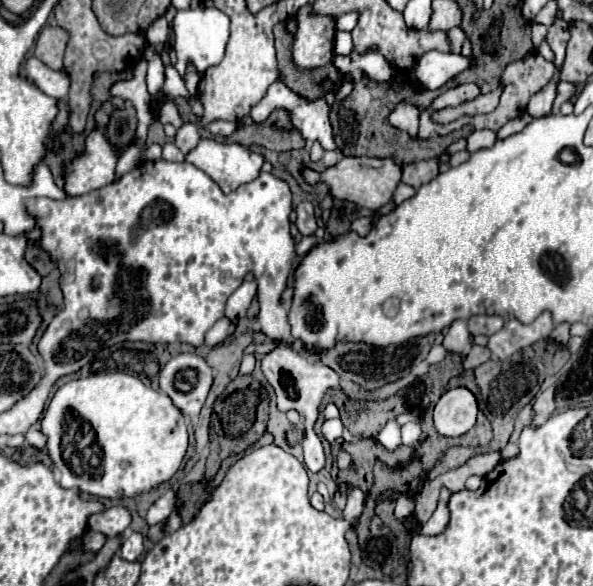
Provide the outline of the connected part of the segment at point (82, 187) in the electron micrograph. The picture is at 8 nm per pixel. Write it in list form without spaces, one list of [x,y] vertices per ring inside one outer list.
[[[108,97],[100,109],[96,111],[94,115],[94,123],[96,127],[88,133],[86,137],[86,153],[82,153],[82,157],[78,157],[78,161],[74,161],[74,165],[66,165],[66,177],[64,177],[64,191],[66,195],[84,195],[88,191],[94,191],[94,189],[100,189],[108,183],[114,181],[114,169],[116,169],[116,163],[120,159],[120,153],[118,149],[114,149],[114,145],[108,141],[108,123],[110,123],[110,115],[116,111],[116,109],[124,109],[128,103],[120,97]]]

